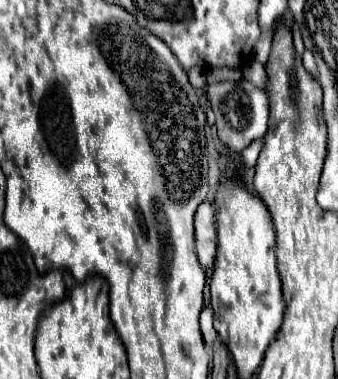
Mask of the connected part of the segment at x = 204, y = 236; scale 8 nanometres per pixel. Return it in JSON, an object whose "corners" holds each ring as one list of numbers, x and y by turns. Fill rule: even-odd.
{"corners":[[204,202,198,206,194,216,194,236,196,236,196,254,200,266,210,272,216,258,216,226,214,226,214,206]]}

